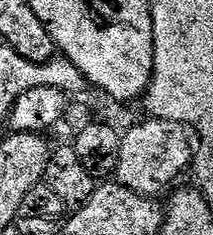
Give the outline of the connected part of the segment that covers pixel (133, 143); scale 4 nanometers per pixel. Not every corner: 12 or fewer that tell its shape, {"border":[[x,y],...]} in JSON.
{"border":[[150,117],[121,136],[116,181],[158,195],[194,159],[186,125]]}

